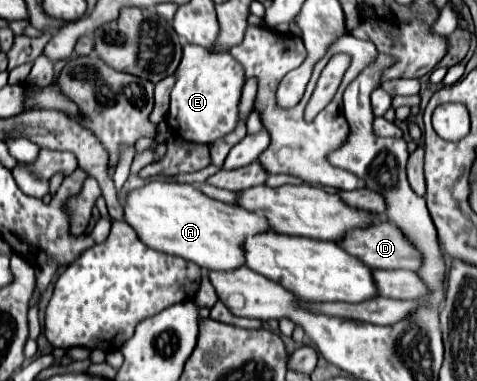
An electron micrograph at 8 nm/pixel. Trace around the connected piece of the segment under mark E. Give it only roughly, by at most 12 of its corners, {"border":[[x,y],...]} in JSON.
{"border":[[186,45],[168,127],[210,145],[238,125],[244,67]]}

